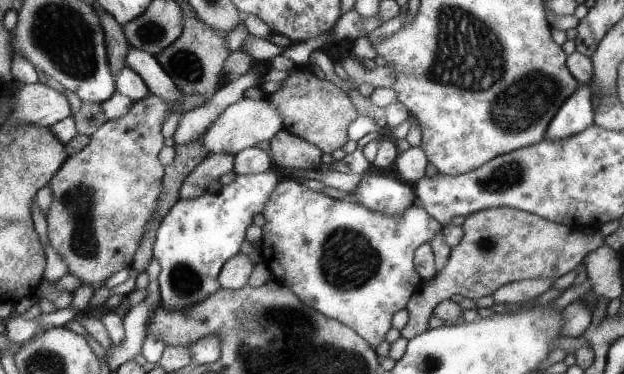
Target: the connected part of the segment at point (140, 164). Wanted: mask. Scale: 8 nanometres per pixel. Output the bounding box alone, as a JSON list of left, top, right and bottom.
[48,94,176,288]

